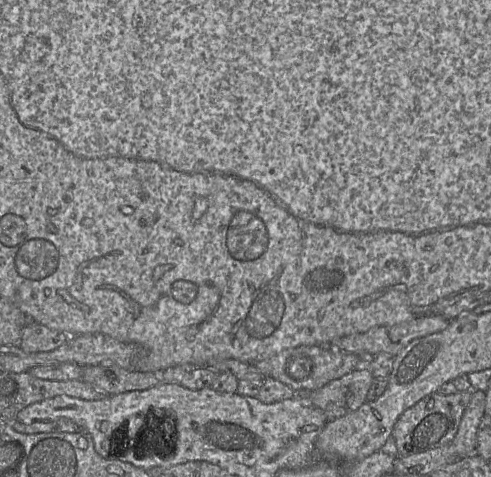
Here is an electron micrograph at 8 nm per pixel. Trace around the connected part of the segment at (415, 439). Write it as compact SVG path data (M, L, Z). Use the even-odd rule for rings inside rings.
M458 391L455 394L430 394L402 413L395 423L392 436L398 449L398 457L425 452L452 443L469 405L472 391Z

